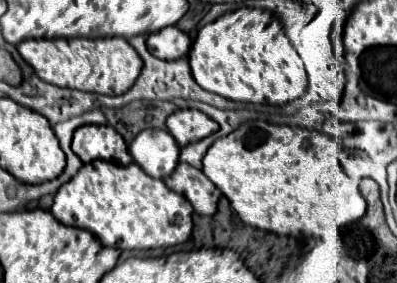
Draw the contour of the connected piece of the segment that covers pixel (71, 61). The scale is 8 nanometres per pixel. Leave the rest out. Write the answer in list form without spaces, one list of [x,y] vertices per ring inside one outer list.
[[[101,37],[101,39],[25,39],[17,45],[19,55],[33,67],[35,75],[45,83],[57,87],[73,87],[99,95],[121,95],[137,79],[143,61],[127,39]]]

